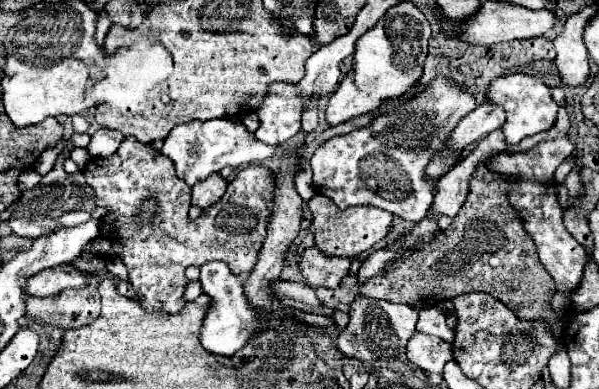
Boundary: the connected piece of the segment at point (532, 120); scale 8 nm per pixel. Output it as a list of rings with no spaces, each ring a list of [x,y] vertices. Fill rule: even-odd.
[[[512,74],[512,76],[502,76],[496,82],[488,86],[486,100],[490,104],[498,104],[506,112],[506,122],[502,124],[502,134],[508,146],[520,144],[520,140],[534,136],[538,132],[550,130],[556,122],[558,114],[558,104],[552,100],[552,90],[538,78],[530,78],[526,74]]]

